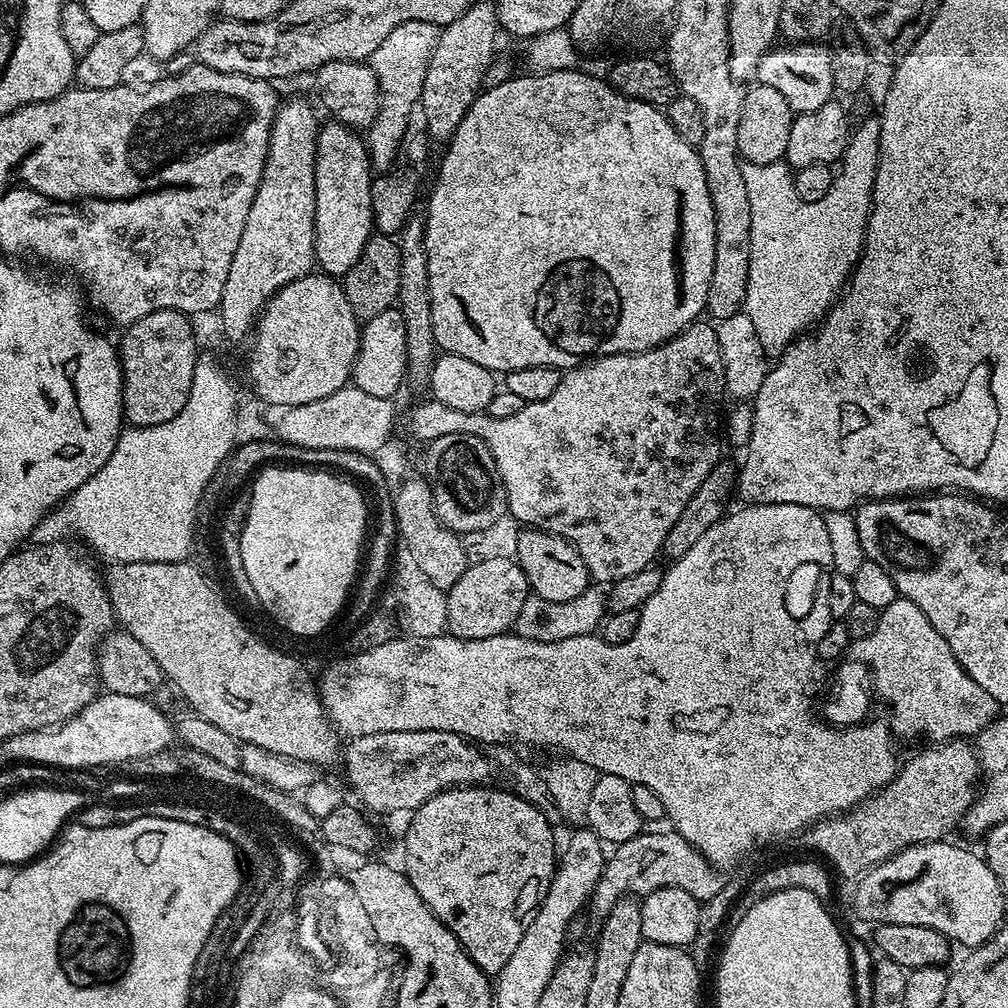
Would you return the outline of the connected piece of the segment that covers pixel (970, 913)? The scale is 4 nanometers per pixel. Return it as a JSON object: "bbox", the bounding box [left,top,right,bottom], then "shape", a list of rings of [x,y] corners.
{"bbox":[854,840,1004,948],"shape":[[[936,840],[930,843],[918,843],[914,846],[907,847],[906,850],[900,851],[898,854],[891,856],[890,859],[884,860],[880,864],[866,871],[864,876],[859,879],[859,884],[854,894],[854,906],[857,914],[870,924],[894,924],[894,925],[910,925],[910,926],[930,926],[931,929],[938,930],[939,933],[947,937],[949,941],[966,946],[965,948],[973,948],[984,944],[988,941],[996,931],[999,931],[1003,925],[1002,918],[1004,916],[1004,889],[1000,884],[1000,880],[994,874],[992,867],[989,866],[977,851],[976,853],[956,844],[950,843],[950,840]]]}

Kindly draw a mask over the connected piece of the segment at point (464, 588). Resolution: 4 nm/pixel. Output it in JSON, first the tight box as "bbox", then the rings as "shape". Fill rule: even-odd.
{"bbox":[446,556,529,640],"shape":[[[492,556],[480,562],[473,561],[446,592],[447,633],[463,640],[503,635],[515,625],[529,595],[528,579],[513,557]]]}

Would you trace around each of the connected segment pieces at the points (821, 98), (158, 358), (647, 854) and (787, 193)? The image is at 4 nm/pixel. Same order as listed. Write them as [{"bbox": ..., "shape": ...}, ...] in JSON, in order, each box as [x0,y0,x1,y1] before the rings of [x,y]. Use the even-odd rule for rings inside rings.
[{"bbox":[755,43,834,113],"shape":[[[789,43],[788,48],[773,46],[758,64],[755,79],[759,83],[771,86],[778,90],[782,98],[792,108],[793,113],[809,112],[818,110],[827,100],[833,99],[834,89],[832,86],[832,53],[823,43],[811,44]]]},{"bbox":[118,309,198,427],"shape":[[[160,309],[138,318],[123,329],[124,337],[118,340],[120,369],[124,375],[122,402],[124,419],[131,427],[162,426],[162,422],[170,422],[170,418],[182,414],[182,406],[186,406],[186,398],[190,398],[190,386],[194,382],[194,366],[198,355],[196,332],[192,329],[191,322],[193,321],[187,315],[178,310]]]},{"bbox":[588,831,723,920],"shape":[[[667,831],[641,832],[611,851],[588,903],[588,910],[598,920],[607,917],[623,896],[645,896],[662,888],[681,888],[695,900],[707,902],[723,893],[723,873],[676,831]]]},{"bbox":[741,114,882,354],"shape":[[[876,114],[866,117],[857,128],[855,125],[851,129],[851,139],[848,141],[848,148],[844,151],[842,163],[839,165],[839,168],[841,167],[840,172],[838,168],[832,181],[830,194],[826,194],[826,198],[822,198],[818,202],[802,202],[802,198],[798,198],[798,190],[794,190],[794,182],[792,181],[794,172],[787,163],[767,164],[766,166],[741,163],[742,179],[746,182],[746,194],[750,197],[750,274],[746,282],[746,298],[742,311],[748,315],[750,322],[754,322],[754,330],[758,330],[758,342],[762,342],[762,346],[769,354],[783,353],[784,349],[791,346],[793,340],[819,324],[833,304],[840,299],[852,273],[856,270],[856,265],[860,263],[860,253],[864,250],[864,233],[868,230],[868,216],[872,212],[872,191],[878,174],[881,134],[882,126],[879,115]]]}]

